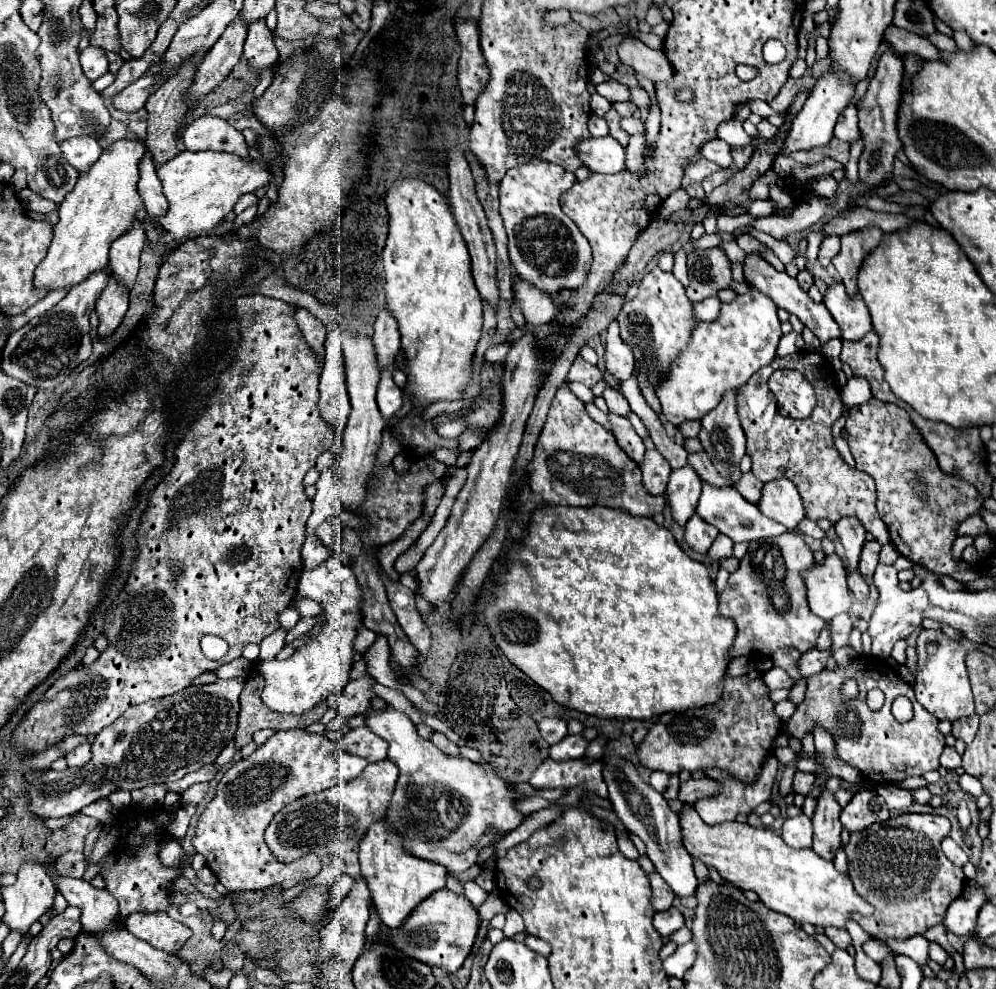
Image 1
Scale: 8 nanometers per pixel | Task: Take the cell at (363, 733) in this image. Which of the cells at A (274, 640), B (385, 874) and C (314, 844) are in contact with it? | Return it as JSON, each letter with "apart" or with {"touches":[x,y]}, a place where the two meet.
{"A":"apart","B":"apart","C":{"touches":[377,761]}}

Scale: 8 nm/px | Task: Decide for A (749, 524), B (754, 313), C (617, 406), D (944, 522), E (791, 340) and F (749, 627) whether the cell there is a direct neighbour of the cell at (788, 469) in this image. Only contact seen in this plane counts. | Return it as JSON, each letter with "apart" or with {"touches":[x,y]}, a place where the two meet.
{"A":"apart","B":{"touches":[756,372]},"C":"apart","D":{"touches":[876,500]},"E":{"touches":[790,354]},"F":"apart"}

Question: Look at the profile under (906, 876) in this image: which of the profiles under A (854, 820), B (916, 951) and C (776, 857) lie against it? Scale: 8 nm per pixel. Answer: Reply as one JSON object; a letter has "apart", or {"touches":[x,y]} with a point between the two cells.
{"A":{"touches":[871,824]},"B":{"touches":[903,940]},"C":{"touches":[862,897]}}

